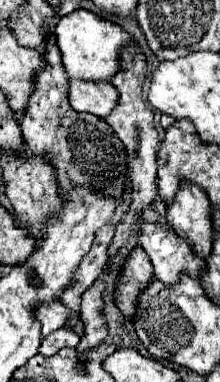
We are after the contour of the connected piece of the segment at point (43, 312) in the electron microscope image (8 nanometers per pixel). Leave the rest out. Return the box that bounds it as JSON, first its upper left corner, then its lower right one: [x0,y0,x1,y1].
[35,302,67,336]

